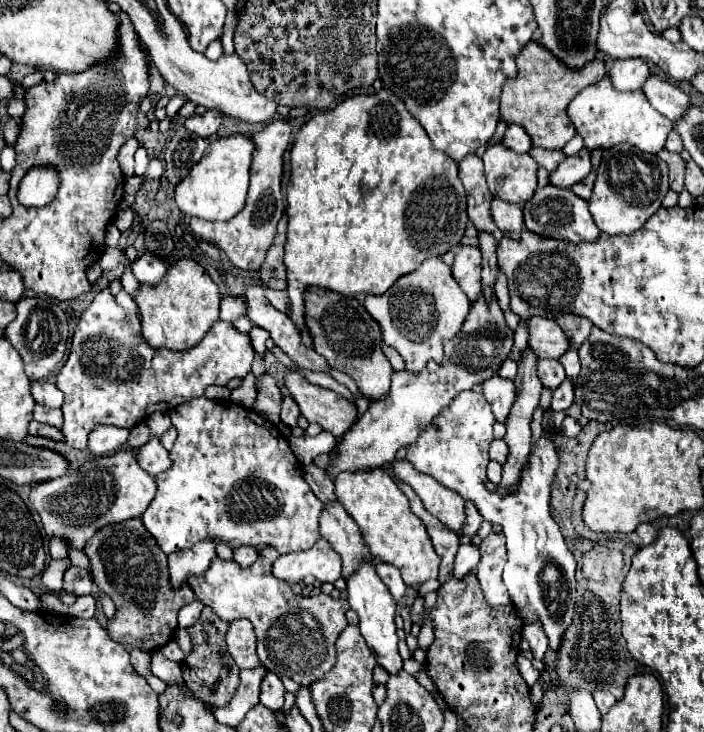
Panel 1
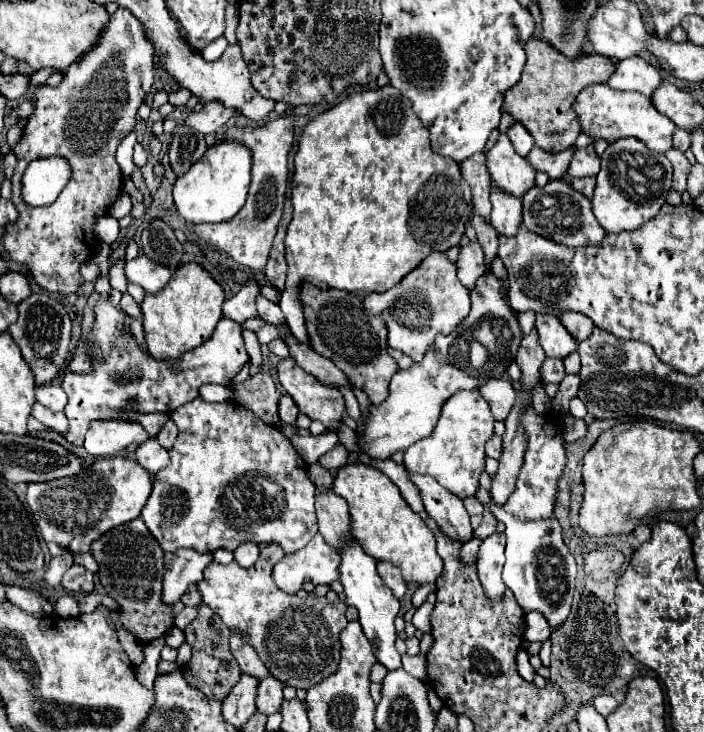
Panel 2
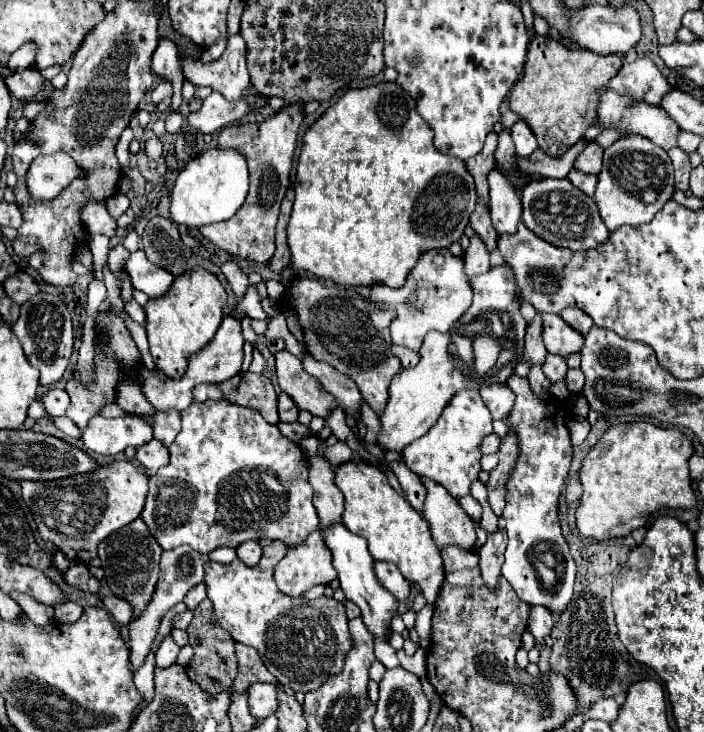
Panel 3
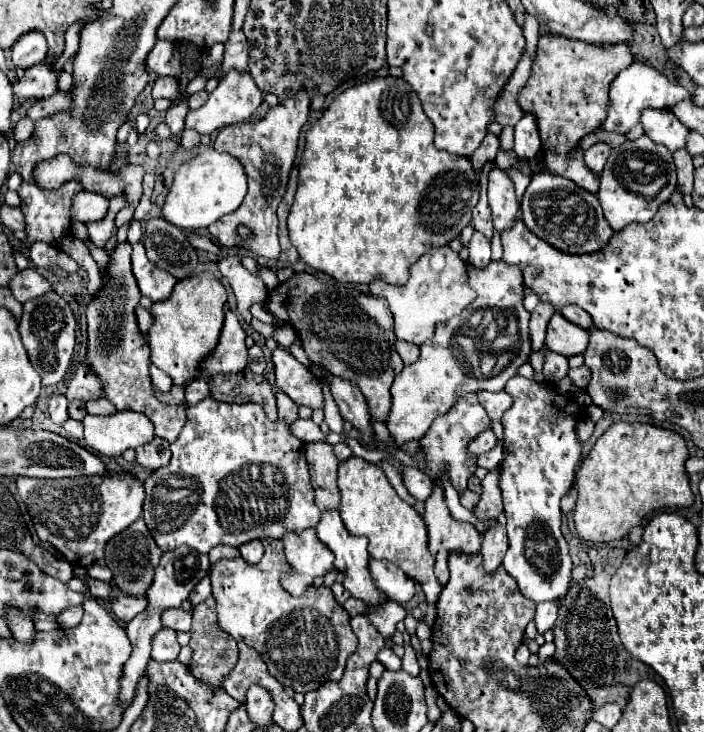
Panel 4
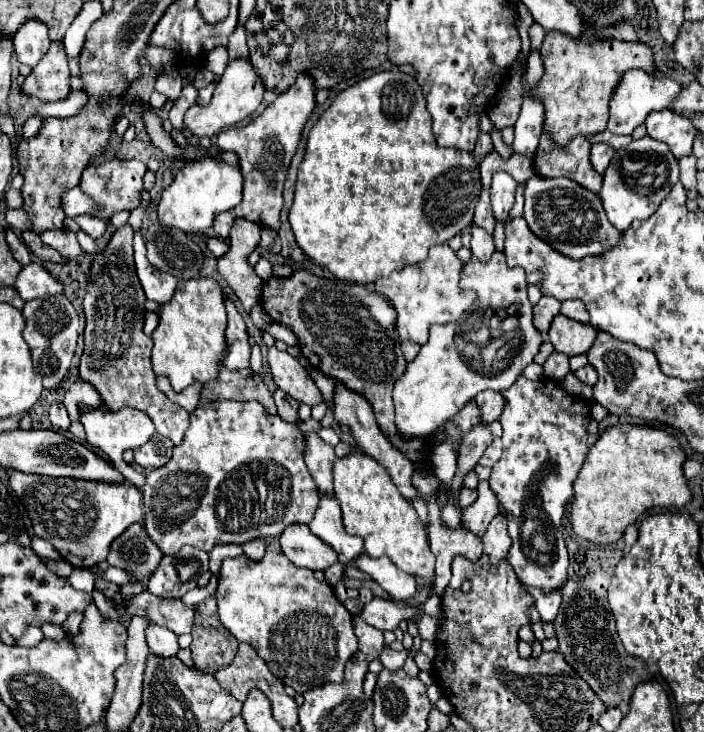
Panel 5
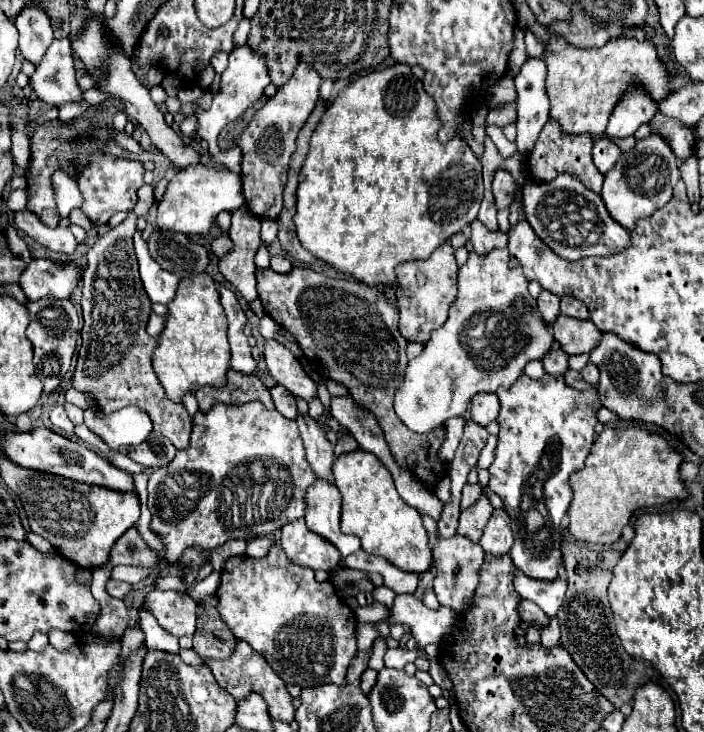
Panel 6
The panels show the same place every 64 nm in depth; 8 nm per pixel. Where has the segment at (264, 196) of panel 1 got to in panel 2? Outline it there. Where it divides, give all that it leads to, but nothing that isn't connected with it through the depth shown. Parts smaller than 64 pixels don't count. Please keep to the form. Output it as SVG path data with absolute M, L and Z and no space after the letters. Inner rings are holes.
M278 116L276 120L266 122L264 126L232 126L224 132L222 140L240 142L250 148L252 152L252 182L250 192L244 208L226 222L220 224L198 224L194 226L194 232L214 244L216 248L228 252L240 266L246 266L250 270L260 272L268 260L268 252L272 250L272 240L276 236L276 226L282 216L284 206L284 194L288 188L288 154L294 144L294 116Z

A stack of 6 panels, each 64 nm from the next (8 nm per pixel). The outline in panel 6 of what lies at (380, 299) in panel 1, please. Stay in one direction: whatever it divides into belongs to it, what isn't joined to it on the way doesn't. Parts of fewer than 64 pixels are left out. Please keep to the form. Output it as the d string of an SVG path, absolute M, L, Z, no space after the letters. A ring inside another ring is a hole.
M450 242L438 246L428 260L410 260L396 268L398 282L394 290L398 294L398 310L400 310L400 332L408 342L422 342L430 340L432 330L440 328L448 318L448 308L456 298L456 276L458 266L454 260L454 248Z

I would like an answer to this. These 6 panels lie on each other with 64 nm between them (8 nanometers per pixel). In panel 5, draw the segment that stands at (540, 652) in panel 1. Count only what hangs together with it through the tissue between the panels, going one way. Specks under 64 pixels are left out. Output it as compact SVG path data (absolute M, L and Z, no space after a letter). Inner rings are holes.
M526 588L526 592L534 598L534 606L538 608L542 620L552 622L558 614L558 608L562 602L562 592L550 592L550 596L544 596L544 592L540 592L540 588Z

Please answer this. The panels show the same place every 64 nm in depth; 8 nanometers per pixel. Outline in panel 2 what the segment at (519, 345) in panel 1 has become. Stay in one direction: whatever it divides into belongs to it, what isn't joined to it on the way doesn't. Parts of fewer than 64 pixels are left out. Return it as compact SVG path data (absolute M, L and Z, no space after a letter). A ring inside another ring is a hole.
M526 310L526 312L520 312L518 314L518 320L520 320L520 326L522 326L522 334L526 336L532 328L534 328L534 320L536 320L536 312L534 310Z

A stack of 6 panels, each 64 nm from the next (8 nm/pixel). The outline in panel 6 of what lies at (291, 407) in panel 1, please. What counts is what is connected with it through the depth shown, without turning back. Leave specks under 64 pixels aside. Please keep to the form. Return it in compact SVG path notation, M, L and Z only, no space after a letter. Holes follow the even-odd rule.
M276 384L276 386L270 390L270 394L272 394L272 400L274 400L274 404L276 404L276 410L278 410L282 416L286 416L286 418L290 418L290 420L294 420L294 418L298 416L296 398L294 398L284 386Z

